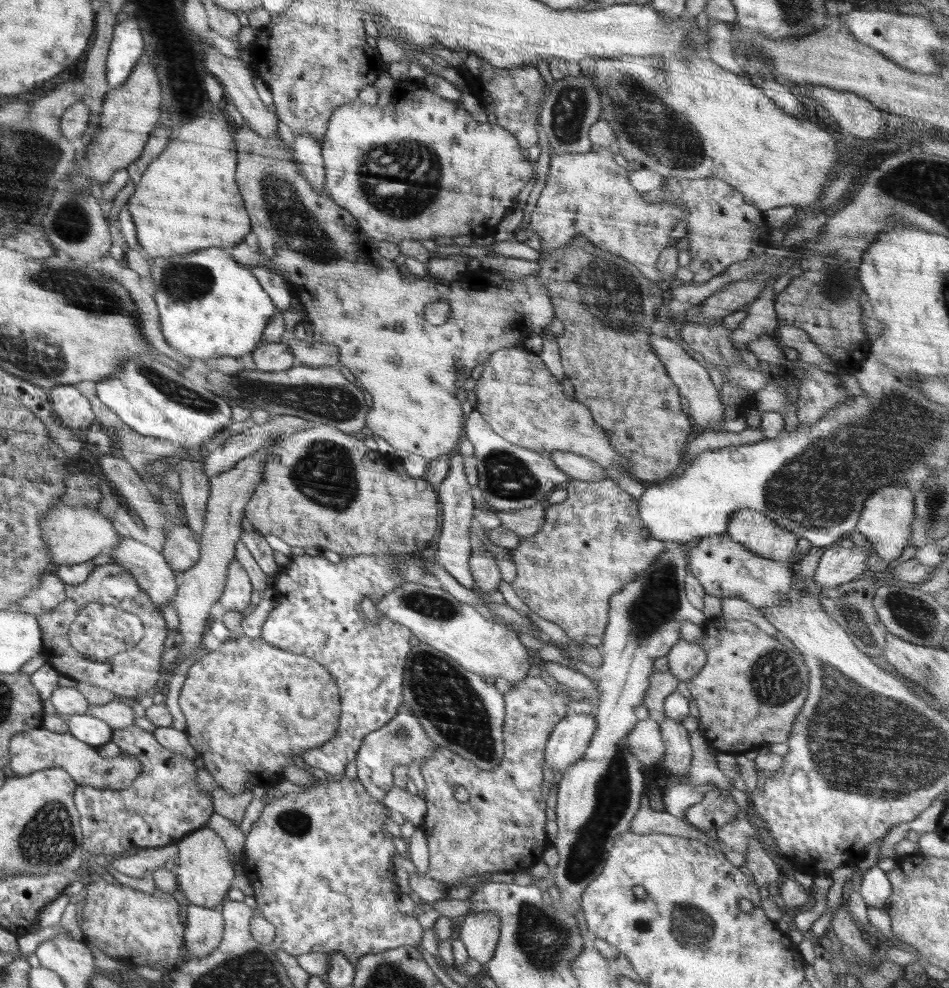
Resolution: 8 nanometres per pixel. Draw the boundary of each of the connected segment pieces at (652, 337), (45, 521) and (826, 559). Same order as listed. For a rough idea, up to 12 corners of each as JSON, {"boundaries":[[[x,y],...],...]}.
{"boundaries":[[[657,329],[649,344],[692,423],[720,431],[718,381],[691,351]],[[56,502],[40,520],[57,565],[93,559],[123,539],[113,515]],[[839,543],[823,549],[814,573],[836,588],[866,570],[868,551]]]}

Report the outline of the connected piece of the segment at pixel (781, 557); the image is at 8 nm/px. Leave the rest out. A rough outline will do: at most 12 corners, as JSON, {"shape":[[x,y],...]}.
{"shape":[[752,509],[732,511],[727,534],[788,565],[799,538]]}

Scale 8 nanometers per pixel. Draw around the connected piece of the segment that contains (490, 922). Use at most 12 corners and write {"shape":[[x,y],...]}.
{"shape":[[495,910],[457,921],[470,959],[488,963],[500,938]]}

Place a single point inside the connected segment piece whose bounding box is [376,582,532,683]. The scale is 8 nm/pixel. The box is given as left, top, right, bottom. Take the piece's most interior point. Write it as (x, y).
(487, 648)

